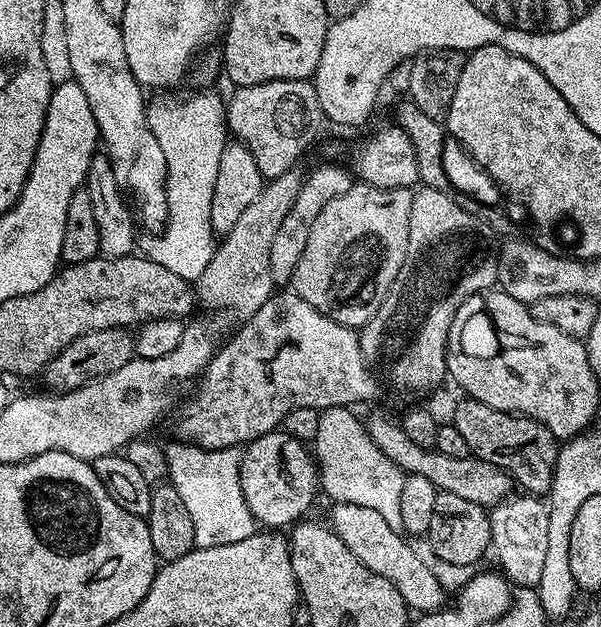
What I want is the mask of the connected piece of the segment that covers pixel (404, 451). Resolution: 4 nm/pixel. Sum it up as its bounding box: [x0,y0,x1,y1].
[364,414,514,508]

